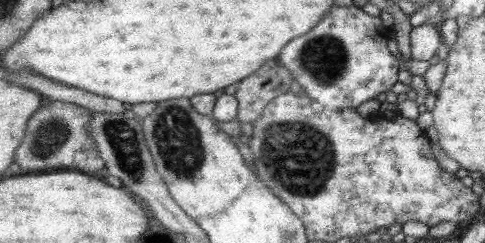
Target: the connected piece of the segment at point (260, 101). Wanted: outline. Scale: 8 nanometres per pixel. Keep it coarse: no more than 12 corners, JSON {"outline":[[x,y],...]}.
{"outline":[[277,58],[238,83],[237,120],[253,124],[269,101],[290,91]]}

